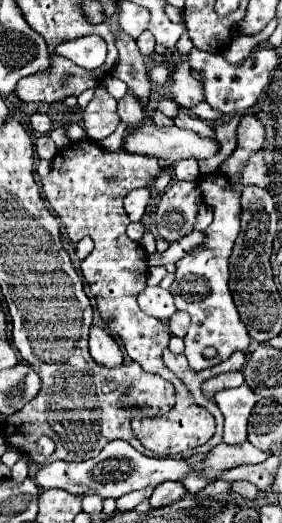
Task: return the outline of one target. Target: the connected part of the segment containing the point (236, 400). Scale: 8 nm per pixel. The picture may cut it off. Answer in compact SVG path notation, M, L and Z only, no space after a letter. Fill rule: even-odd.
M248 384L234 390L220 390L214 396L216 406L224 414L224 442L240 444L246 440L248 416L258 402L258 396L248 390Z

